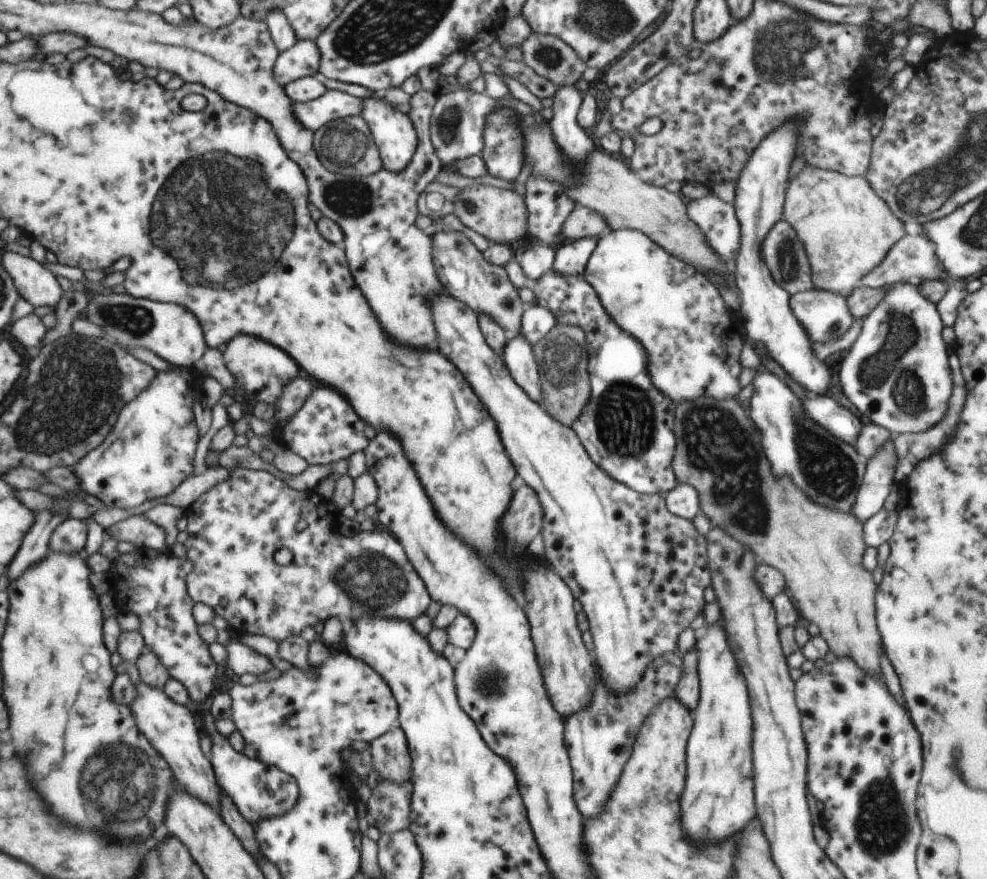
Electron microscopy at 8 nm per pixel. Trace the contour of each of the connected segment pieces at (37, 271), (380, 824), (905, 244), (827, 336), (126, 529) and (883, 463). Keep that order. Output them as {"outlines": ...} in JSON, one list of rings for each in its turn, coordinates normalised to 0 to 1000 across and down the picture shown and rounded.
{"outlines":[[[[2,286],[3,301],[17,322],[23,339],[34,349],[58,348],[67,330],[60,314],[34,294]]],[[[383,887],[371,914],[373,939],[381,941],[385,948],[403,948],[414,943],[417,937],[418,901],[419,892],[415,887],[407,891]]],[[[936,265],[920,266],[901,287],[894,300],[874,316],[870,325],[895,328],[916,320],[928,320],[931,322],[949,317],[963,323],[966,316],[955,307],[947,286],[946,275],[943,275]]],[[[824,328],[802,337],[801,347],[825,388],[837,390],[852,385],[863,369],[863,356],[853,336]]],[[[149,585],[139,586],[120,596],[109,605],[123,617],[135,618],[139,623],[155,625],[162,629],[171,629],[170,605],[149,589]]],[[[899,504],[877,527],[875,549],[868,561],[868,570],[864,575],[863,585],[877,595],[884,586],[895,579],[896,571],[905,553],[907,553],[907,534],[909,515],[907,506]]]]}

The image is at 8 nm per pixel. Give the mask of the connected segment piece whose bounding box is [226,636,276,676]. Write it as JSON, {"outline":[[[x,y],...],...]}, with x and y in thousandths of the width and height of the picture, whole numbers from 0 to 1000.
{"outline":[[[243,724],[236,725],[229,735],[232,743],[231,757],[242,769],[251,766],[255,768],[267,767],[280,759],[272,746],[250,735]]]}

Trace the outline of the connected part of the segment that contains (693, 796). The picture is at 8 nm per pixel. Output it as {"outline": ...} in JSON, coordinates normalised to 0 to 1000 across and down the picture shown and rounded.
{"outline":[[[734,708],[717,711],[715,721],[706,728],[708,801],[703,809],[703,842],[699,842],[699,896],[695,896],[695,942],[703,956],[736,957],[747,951],[767,931],[764,902],[763,810],[755,769],[737,727]]]}

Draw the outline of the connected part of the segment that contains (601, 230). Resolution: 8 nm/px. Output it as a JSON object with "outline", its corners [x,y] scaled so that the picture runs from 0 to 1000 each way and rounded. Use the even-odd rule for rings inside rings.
{"outline":[[[585,233],[576,249],[572,251],[568,266],[574,273],[587,273],[593,270],[609,270],[616,263],[613,249],[598,237]]]}

